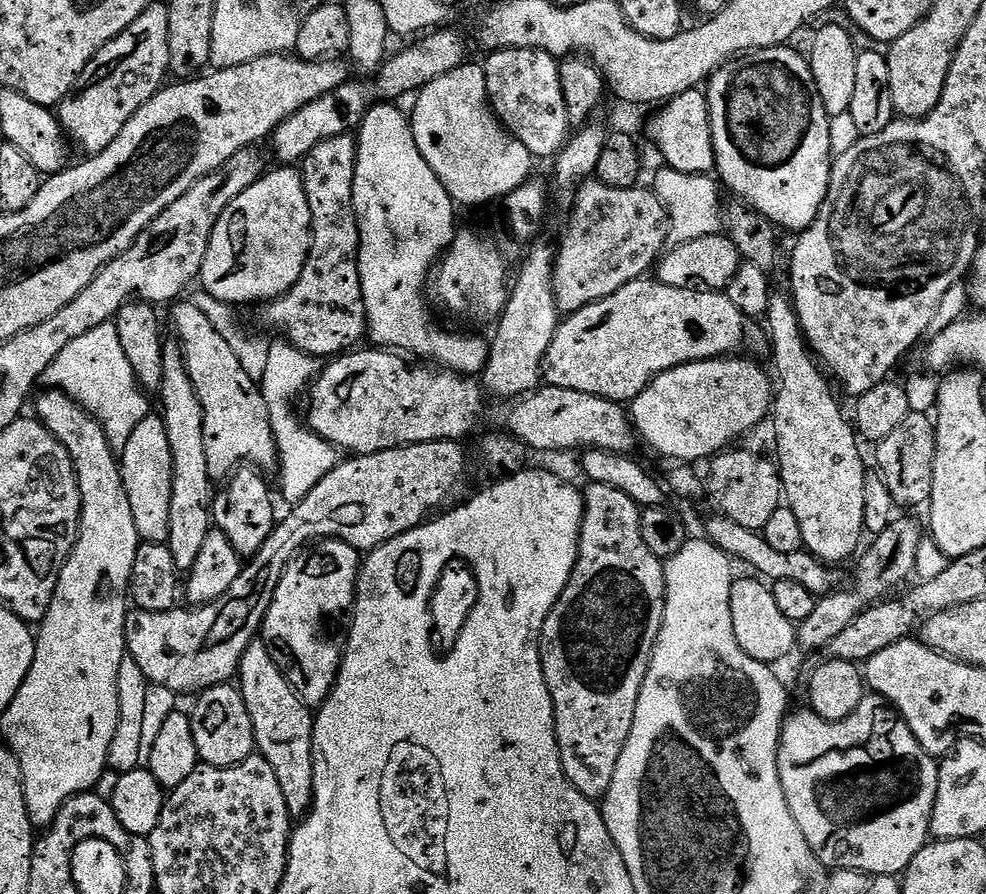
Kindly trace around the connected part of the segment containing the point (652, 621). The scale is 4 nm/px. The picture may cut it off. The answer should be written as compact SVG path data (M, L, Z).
M589 483L583 489L584 517L580 527L580 545L578 546L578 558L574 570L570 574L570 582L566 582L566 590L558 598L554 610L546 618L540 635L540 661L546 678L546 686L550 690L550 698L554 706L554 718L556 719L556 737L558 738L558 750L562 758L562 766L566 778L570 778L572 785L593 802L603 801L604 796L610 790L610 782L614 782L614 770L618 770L618 758L622 758L622 750L630 738L630 730L634 722L634 710L638 706L638 694L642 690L642 682L648 673L650 658L654 650L654 642L658 638L658 630L664 624L664 603L666 602L666 582L664 581L665 561L658 559L654 553L642 542L642 522L639 504L630 498L630 494L622 494L622 490L614 490L614 486Z

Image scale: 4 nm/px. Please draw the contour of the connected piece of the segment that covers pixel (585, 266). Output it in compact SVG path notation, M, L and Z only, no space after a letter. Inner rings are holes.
M589 178L575 189L576 201L573 202L572 213L568 216L568 229L556 248L556 265L552 275L556 307L561 313L582 310L582 306L590 306L614 294L614 290L622 290L622 286L647 277L669 247L666 206L651 187L644 187L618 190L618 186L606 186L601 180Z

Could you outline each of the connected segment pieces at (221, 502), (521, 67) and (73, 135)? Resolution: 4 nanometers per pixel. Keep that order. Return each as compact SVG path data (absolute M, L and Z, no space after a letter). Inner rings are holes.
M241 466L228 477L224 488L215 493L211 513L215 531L226 534L230 538L230 546L241 558L251 558L262 550L262 542L270 538L270 534L278 523L278 512L272 505L272 492L264 481L265 473L255 466Z
M504 48L501 52L491 53L487 58L489 60L483 61L482 67L492 111L508 133L518 138L526 150L530 150L533 158L555 157L568 143L570 135L570 121L562 94L557 57L533 48Z
M153 2L122 34L118 34L82 70L72 93L58 105L58 119L64 135L84 154L106 150L130 122L135 112L150 102L170 76L170 34L168 6ZM165 79L165 80L164 80ZM76 143L76 144L75 144Z

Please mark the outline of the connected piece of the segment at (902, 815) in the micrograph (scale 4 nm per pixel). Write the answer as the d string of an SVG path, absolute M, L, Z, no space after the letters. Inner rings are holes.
M865 695L858 710L854 710L854 714L850 714L850 718L842 718L841 720L824 720L817 712L811 710L794 712L785 719L784 726L780 730L780 745L776 755L778 774L782 782L782 790L786 794L786 802L790 806L790 814L794 814L794 822L798 822L798 830L802 830L806 842L812 848L812 853L828 870L849 868L866 872L872 878L878 876L899 877L907 872L912 859L924 849L924 845L930 840L931 818L935 813L935 800L938 798L938 782L940 781L940 766L937 757L931 756L920 745L918 738L914 738L910 726L904 719L898 718L896 709L882 696Z

